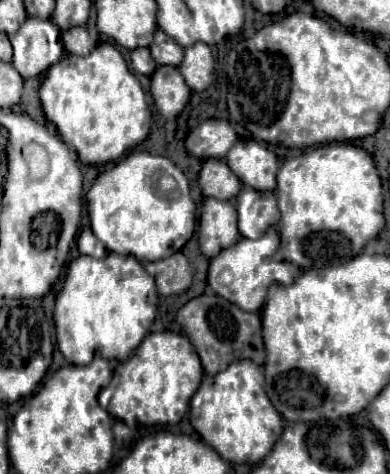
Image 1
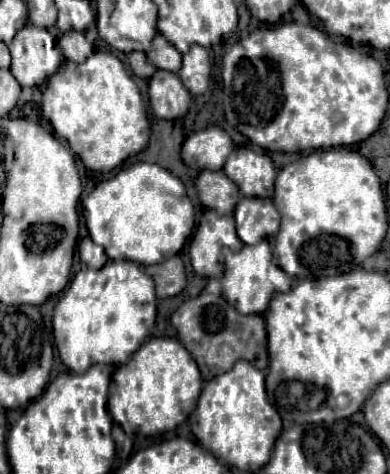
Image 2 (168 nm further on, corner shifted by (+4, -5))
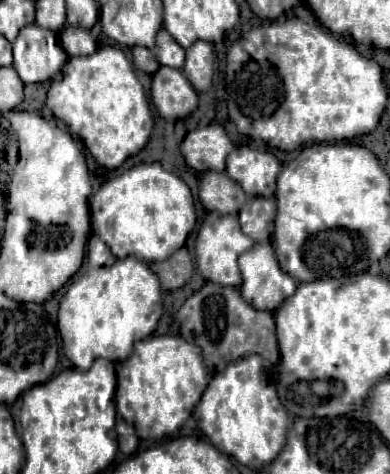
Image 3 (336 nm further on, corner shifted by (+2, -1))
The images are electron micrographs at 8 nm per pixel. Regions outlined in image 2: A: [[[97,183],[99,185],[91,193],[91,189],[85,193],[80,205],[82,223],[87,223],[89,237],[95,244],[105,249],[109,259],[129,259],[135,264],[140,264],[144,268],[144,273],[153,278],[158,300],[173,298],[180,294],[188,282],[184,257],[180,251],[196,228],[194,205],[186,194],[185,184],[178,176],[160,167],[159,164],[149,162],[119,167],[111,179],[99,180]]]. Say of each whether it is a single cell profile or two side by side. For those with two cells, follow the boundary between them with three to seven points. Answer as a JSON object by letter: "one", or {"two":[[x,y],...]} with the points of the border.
{"A":{"two":[[179,253],[168,256],[161,262],[143,267]]}}

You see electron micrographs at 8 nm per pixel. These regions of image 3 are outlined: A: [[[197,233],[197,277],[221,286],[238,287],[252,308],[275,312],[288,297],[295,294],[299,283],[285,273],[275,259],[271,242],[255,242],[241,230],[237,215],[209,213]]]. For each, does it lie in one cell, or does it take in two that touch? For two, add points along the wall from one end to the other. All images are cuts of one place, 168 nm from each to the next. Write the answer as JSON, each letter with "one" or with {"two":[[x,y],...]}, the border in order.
{"A":{"two":[[256,242],[237,260],[237,266],[242,279],[239,288]]}}

